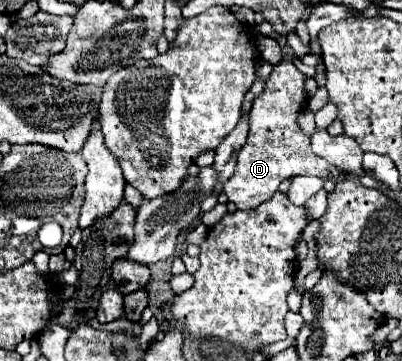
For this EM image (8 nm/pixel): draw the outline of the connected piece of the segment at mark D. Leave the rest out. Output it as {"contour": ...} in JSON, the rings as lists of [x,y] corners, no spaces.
{"contour":[[[282,60],[274,66],[272,74],[266,80],[266,90],[254,100],[250,112],[250,130],[248,140],[238,154],[236,172],[224,184],[224,194],[230,202],[236,204],[238,210],[256,208],[266,202],[280,186],[280,182],[294,178],[294,176],[318,176],[338,178],[344,174],[338,166],[328,164],[324,158],[316,156],[310,148],[310,138],[298,126],[298,112],[306,108],[306,94],[304,94],[306,76],[294,68],[292,62]]]}

